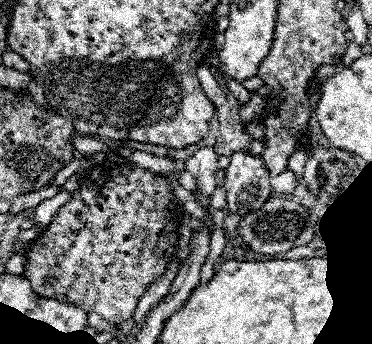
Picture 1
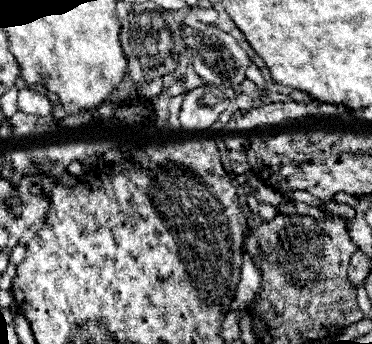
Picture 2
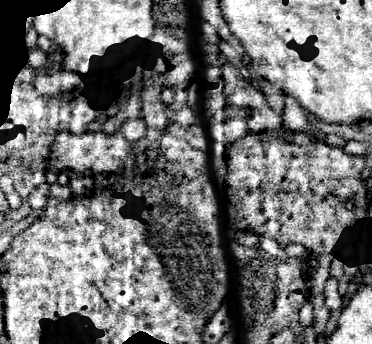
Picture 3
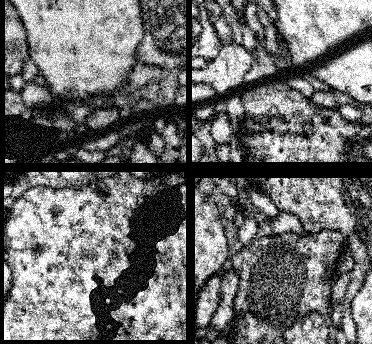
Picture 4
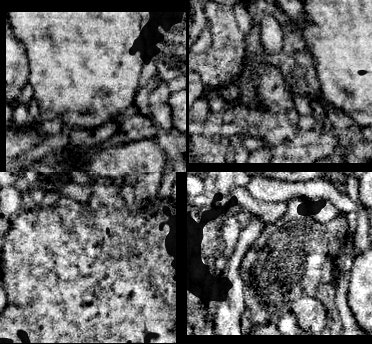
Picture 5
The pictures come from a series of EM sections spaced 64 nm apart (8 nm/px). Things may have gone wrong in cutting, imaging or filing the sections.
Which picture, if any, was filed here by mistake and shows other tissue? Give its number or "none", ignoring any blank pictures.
none

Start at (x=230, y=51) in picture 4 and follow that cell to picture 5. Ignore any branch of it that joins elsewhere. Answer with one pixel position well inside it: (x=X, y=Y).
(x=219, y=66)

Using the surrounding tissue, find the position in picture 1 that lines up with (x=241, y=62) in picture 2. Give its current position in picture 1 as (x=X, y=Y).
(x=266, y=243)

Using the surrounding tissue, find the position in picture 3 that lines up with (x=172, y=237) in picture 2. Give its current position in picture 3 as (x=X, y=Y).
(x=154, y=259)

